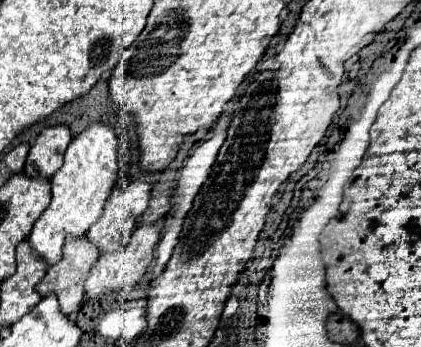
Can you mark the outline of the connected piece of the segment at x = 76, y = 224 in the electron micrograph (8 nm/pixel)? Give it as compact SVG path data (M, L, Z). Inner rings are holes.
M91 124L85 132L75 136L65 152L65 164L61 170L55 172L51 178L51 204L35 222L33 232L29 234L27 242L31 244L33 252L45 260L47 266L53 266L61 260L61 250L65 238L71 236L85 236L89 226L97 222L103 212L103 204L111 194L119 172L119 138L115 136L113 126L105 124Z

